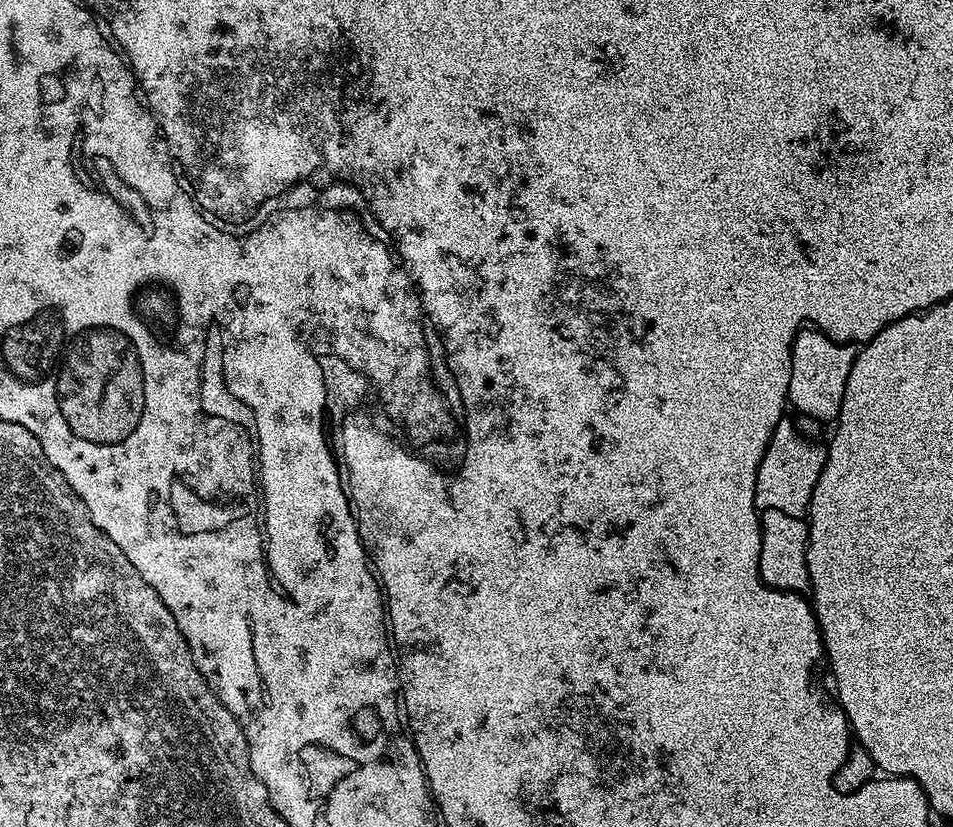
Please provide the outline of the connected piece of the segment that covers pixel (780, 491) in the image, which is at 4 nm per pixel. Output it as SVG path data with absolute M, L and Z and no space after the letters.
M788 418L781 419L756 468L754 498L757 509L782 510L782 514L803 517L812 507L814 486L818 486L816 472L822 470L820 464L825 459L826 454L821 445L803 440Z

